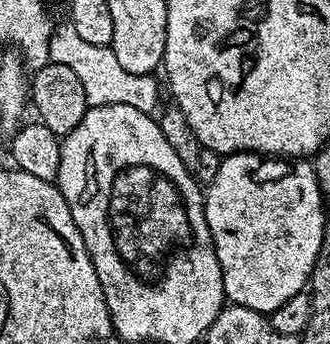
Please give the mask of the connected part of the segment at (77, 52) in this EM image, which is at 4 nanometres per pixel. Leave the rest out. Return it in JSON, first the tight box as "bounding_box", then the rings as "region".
{"bounding_box":[48,23,160,114],"region":[[[72,23],[56,24],[51,30],[48,59],[50,63],[61,63],[61,67],[69,67],[81,79],[81,87],[85,87],[85,99],[92,105],[124,105],[137,107],[137,111],[154,114],[160,108],[159,85],[152,74],[133,75],[121,67],[117,55],[108,46],[98,46],[81,39],[80,33]]]}

